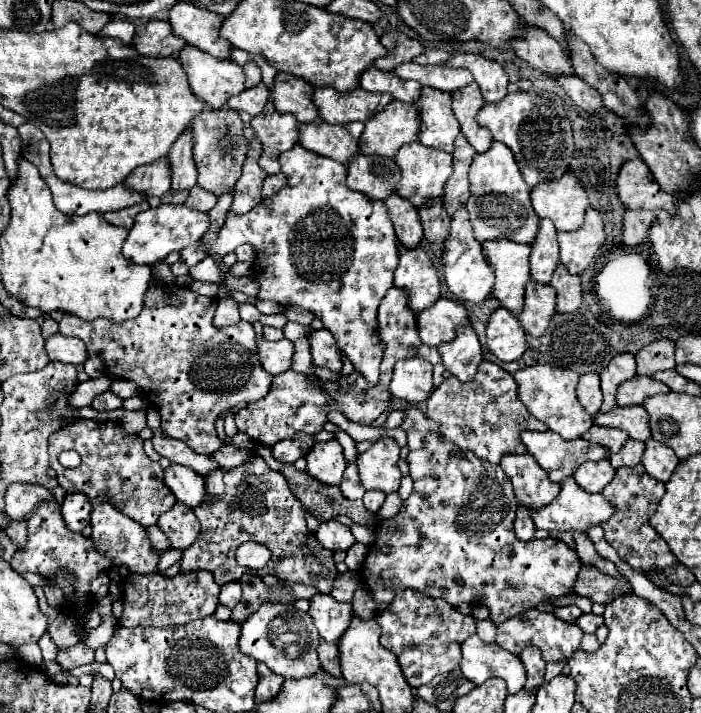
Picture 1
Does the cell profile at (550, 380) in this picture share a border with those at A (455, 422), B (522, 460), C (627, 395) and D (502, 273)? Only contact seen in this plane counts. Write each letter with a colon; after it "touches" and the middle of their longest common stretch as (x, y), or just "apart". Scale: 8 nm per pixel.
A: touches (524, 404)
B: apart
C: apart
D: apart

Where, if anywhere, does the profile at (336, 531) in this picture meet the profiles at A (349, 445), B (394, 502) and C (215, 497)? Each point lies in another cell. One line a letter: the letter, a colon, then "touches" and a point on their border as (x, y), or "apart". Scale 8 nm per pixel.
A: apart
B: apart
C: touches (321, 544)

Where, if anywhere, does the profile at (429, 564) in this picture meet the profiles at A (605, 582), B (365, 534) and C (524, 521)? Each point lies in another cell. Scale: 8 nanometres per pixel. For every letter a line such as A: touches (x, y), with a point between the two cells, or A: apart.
A: touches (577, 576)
B: touches (373, 537)
C: touches (514, 530)

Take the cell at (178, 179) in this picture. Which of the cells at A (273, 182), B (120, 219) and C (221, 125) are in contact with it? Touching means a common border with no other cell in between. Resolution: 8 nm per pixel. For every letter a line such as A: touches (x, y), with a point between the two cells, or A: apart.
A: apart
B: apart
C: touches (193, 154)

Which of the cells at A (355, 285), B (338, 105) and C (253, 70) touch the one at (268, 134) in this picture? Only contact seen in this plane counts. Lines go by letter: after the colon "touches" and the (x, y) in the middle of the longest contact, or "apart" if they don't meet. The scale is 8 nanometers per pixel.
A: touches (291, 147)
B: apart
C: apart

